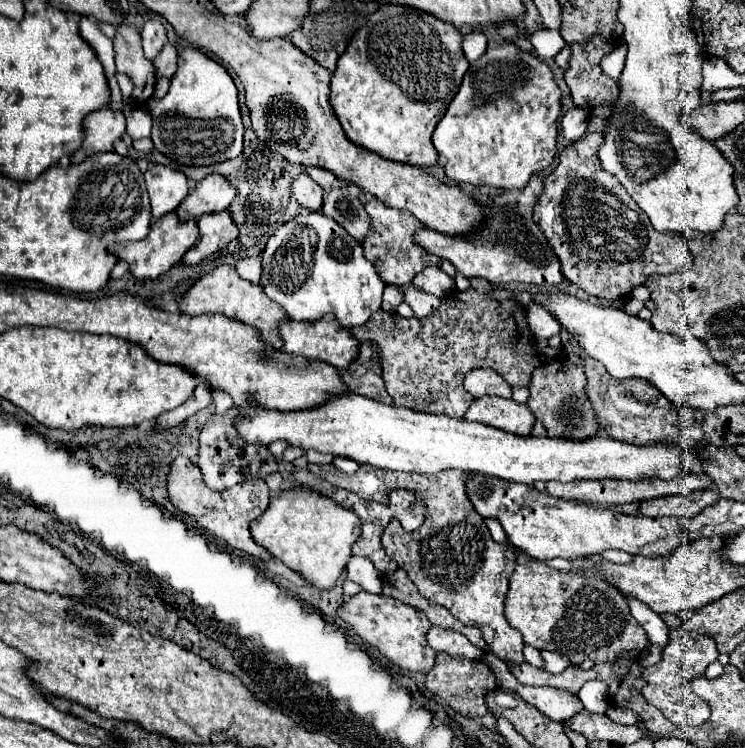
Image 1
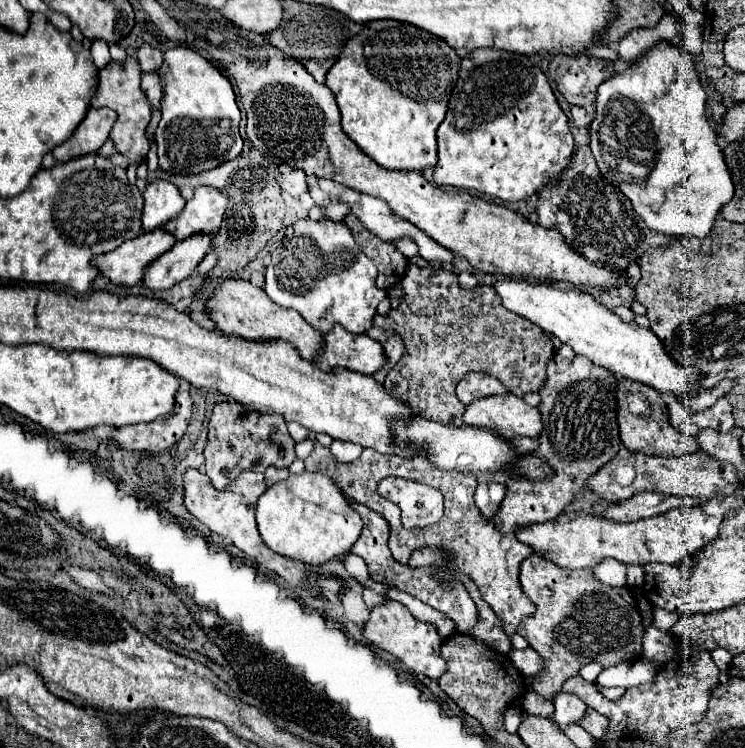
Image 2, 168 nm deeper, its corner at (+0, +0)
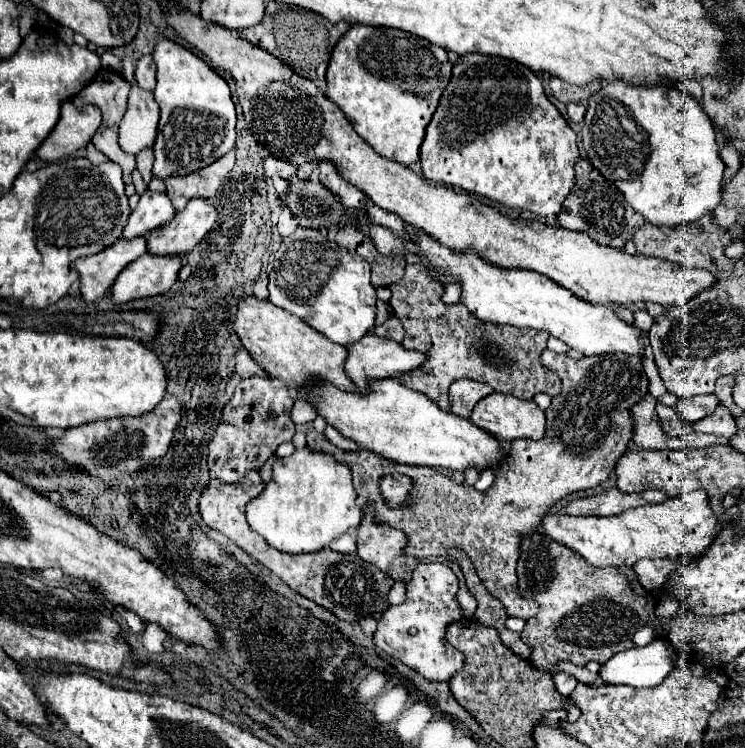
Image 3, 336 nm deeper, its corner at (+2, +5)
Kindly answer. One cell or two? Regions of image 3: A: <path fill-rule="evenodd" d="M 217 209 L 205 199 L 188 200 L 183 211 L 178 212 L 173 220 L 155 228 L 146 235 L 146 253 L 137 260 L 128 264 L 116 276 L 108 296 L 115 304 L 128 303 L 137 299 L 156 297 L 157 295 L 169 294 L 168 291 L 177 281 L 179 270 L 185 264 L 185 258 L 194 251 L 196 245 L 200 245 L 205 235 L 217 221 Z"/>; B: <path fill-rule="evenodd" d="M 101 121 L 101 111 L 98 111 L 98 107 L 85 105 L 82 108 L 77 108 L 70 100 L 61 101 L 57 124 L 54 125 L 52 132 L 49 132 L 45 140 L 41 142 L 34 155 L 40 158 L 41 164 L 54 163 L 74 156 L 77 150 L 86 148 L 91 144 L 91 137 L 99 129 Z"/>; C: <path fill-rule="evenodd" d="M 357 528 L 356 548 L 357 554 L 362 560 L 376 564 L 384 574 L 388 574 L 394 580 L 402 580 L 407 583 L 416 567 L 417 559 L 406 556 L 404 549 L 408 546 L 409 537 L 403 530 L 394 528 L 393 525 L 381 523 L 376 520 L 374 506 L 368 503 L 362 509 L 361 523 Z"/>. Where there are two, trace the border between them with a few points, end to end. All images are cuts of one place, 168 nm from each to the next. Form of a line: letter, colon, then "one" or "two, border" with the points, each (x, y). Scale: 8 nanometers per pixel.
A: two, border (147, 254), (175, 255), (184, 258)
B: one
C: one

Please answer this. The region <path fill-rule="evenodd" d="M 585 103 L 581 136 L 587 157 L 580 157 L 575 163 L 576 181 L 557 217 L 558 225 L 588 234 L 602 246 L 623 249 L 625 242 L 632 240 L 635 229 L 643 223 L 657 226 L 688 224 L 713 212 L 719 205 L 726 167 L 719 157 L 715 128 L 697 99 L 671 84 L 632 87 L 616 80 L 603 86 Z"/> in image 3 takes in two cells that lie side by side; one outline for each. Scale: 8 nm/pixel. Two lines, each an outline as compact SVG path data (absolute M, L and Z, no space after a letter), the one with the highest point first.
M616 80L603 86L585 103L581 136L586 159L594 164L601 176L617 186L625 201L643 215L645 223L657 226L688 224L713 212L719 205L726 167L719 157L715 128L697 99L671 84L632 87Z
M580 157L574 166L576 181L574 188L564 201L557 217L558 225L571 231L588 234L592 240L613 248L623 249L627 240L632 240L635 229L645 223L642 214L636 212L611 181L601 176L590 160Z

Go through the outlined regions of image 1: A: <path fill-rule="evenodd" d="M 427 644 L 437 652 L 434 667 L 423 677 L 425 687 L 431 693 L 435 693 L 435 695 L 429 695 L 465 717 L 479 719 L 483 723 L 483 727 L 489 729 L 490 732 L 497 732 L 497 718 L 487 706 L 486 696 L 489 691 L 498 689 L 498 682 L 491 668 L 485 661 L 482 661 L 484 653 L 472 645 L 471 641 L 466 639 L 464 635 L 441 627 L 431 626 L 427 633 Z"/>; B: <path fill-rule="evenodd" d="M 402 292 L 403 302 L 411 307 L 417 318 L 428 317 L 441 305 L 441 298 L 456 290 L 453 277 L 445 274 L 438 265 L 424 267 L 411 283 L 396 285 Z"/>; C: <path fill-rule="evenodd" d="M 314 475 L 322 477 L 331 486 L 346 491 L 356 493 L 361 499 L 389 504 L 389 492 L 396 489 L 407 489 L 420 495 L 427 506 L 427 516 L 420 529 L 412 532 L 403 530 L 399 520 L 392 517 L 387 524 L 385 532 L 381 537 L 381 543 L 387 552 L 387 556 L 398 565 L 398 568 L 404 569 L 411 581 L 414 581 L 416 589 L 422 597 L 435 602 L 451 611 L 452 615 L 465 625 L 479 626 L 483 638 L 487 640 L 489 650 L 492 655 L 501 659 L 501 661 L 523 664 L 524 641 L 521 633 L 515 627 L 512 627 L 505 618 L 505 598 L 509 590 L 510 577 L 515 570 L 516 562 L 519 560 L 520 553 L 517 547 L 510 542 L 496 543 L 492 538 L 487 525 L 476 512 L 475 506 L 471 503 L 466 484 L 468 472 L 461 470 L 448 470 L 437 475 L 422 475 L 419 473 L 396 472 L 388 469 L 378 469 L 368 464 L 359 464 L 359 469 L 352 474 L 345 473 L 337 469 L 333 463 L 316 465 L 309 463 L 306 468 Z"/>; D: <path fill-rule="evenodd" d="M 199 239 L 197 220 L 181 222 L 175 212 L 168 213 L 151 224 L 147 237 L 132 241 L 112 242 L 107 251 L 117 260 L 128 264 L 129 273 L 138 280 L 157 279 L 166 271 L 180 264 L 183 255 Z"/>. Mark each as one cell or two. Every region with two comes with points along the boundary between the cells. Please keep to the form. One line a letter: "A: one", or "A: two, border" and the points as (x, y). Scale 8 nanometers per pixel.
A: two, border (437, 652), (444, 651), (452, 655), (461, 655), (469, 659), (481, 660)
B: two, border (412, 281), (417, 287), (440, 298)
C: one
D: one

